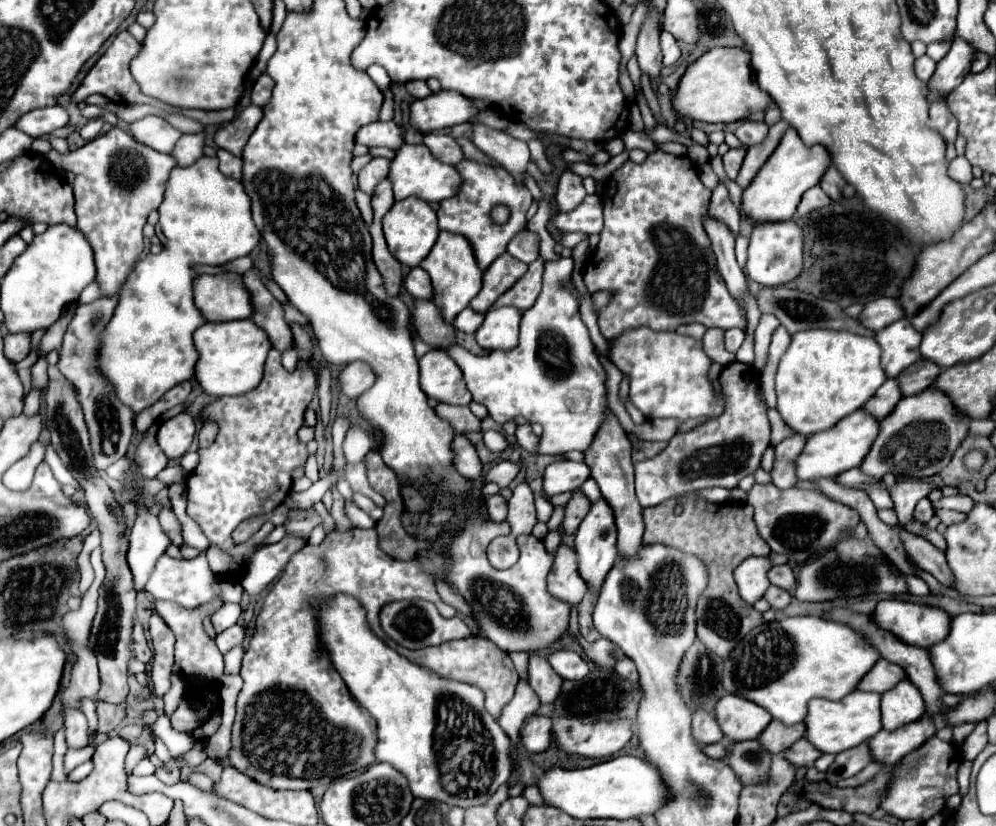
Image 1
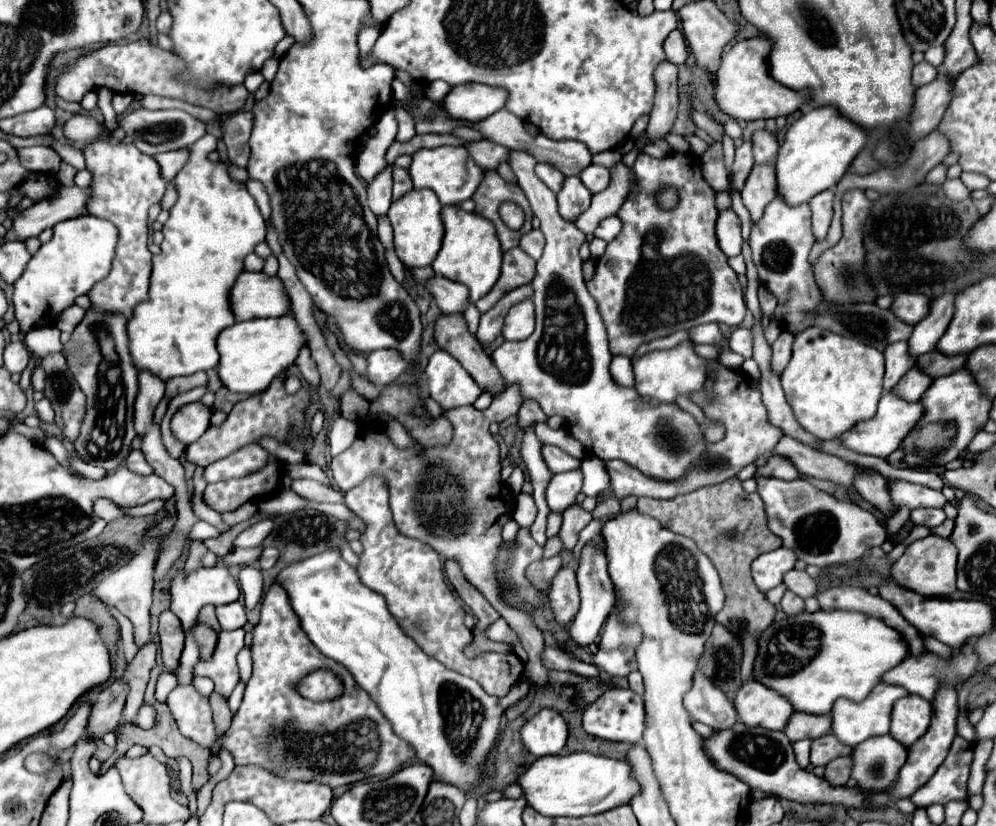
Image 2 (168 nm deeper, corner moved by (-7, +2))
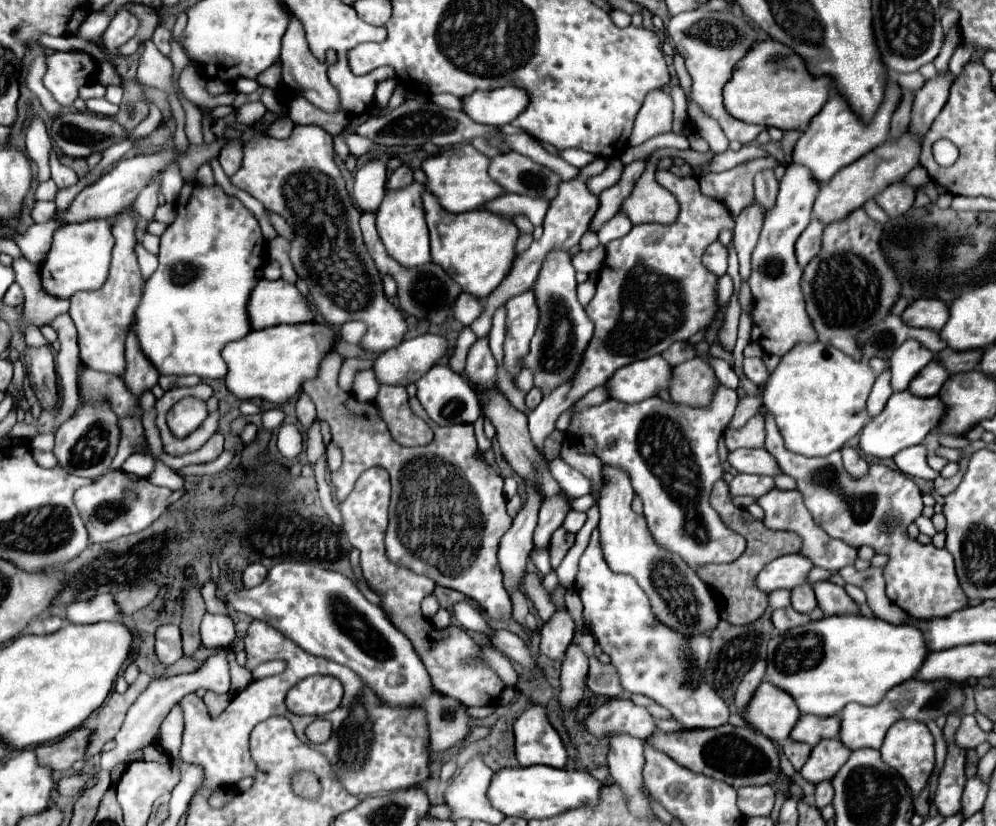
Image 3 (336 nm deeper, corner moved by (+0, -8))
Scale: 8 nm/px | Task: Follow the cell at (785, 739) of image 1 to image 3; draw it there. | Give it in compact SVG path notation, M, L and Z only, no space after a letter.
M800 716L794 730L790 732L790 740L804 742L810 746L816 746L820 740L836 738L838 736L838 718L814 718L814 716Z

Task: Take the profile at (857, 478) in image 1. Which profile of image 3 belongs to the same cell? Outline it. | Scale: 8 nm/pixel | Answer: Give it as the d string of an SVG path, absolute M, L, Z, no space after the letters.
M734 450L728 454L728 462L732 468L744 474L766 474L766 476L778 476L784 474L776 462L774 456L770 456L768 450Z

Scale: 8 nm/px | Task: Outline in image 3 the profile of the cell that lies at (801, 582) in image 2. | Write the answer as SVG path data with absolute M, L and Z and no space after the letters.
M802 584L790 590L790 602L792 608L798 612L812 612L816 608L816 598L814 598L814 590L810 584Z

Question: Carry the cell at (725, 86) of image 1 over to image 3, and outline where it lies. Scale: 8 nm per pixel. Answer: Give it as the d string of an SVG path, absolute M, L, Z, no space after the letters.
M764 40L754 44L750 52L746 52L742 60L738 60L738 64L732 70L732 78L726 82L722 90L722 96L724 96L724 108L742 122L760 124L766 128L780 128L780 130L804 130L812 120L812 116L816 116L822 110L832 90L834 90L834 82L830 78L808 76L802 58L796 58L796 54L788 46L782 46L780 42L774 40Z

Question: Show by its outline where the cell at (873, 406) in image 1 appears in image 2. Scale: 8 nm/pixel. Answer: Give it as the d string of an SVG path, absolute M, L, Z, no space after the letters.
M911 368L903 378L901 382L893 388L893 394L901 396L903 400L907 402L917 402L921 400L921 396L925 394L925 390L931 386L933 380L929 380L929 376L925 376L925 372L921 372L921 368Z

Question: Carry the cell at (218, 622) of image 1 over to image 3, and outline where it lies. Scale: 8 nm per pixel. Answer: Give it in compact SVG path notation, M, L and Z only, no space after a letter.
M204 614L202 624L200 624L200 632L202 632L202 644L206 648L216 650L218 646L232 646L236 632L234 632L234 622L230 616L226 614Z

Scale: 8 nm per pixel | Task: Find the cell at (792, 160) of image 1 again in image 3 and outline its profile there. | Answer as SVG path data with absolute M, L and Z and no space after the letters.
M888 82L886 98L884 98L882 106L878 108L872 122L864 124L864 122L858 122L858 118L846 106L846 100L842 96L834 94L832 98L828 98L824 108L810 120L810 126L798 138L798 142L794 146L794 152L792 152L792 164L806 166L812 172L816 182L826 184L838 170L842 170L850 162L858 160L862 154L870 152L874 146L882 144L888 138L890 116L896 110L896 104L900 102L900 96L902 96L902 88L896 82Z

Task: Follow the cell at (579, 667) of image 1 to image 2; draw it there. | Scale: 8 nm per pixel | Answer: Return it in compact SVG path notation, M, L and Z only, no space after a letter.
M545 646L541 660L548 669L568 671L586 678L599 676L599 668L594 664L573 658L567 651L558 648Z

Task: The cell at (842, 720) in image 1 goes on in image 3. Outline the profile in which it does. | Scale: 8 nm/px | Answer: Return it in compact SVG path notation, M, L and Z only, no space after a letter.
M908 680L902 682L886 692L886 696L876 706L858 706L858 704L846 704L840 710L840 742L848 746L850 750L858 748L880 748L884 742L884 736L888 728L902 718L912 720L928 720L938 718L940 714L954 712L964 702L962 686L950 684L950 682L920 682L920 680Z

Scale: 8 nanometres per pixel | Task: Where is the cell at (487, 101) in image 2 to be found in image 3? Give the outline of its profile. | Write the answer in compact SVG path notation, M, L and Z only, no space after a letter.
M498 88L462 98L462 112L480 124L504 126L526 108L526 92L518 88Z

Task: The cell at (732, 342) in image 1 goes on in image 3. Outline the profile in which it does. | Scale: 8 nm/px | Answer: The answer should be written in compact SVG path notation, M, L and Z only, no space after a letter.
M744 356L742 366L744 366L744 374L746 374L756 386L762 384L762 382L768 378L766 366L764 366L762 358L748 358L748 356Z

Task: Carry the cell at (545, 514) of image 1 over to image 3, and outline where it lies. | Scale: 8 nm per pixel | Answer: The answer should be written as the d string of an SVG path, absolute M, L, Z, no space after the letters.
M534 548L530 554L530 560L536 564L536 568L540 570L542 576L552 570L552 566L548 562L548 548Z

